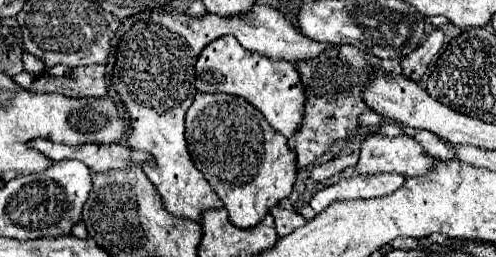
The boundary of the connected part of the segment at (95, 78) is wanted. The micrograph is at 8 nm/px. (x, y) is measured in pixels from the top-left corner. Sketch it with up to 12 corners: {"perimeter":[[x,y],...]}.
{"perimeter":[[83,66],[69,74],[39,76],[33,92],[73,98],[105,96],[105,66]]}

